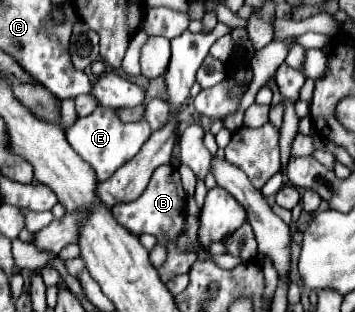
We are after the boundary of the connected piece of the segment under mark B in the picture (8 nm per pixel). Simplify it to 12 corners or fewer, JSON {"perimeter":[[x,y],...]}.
{"perimeter":[[159,166],[145,192],[113,208],[131,234],[167,250],[163,282],[197,254],[177,246],[187,228],[179,172]]}

